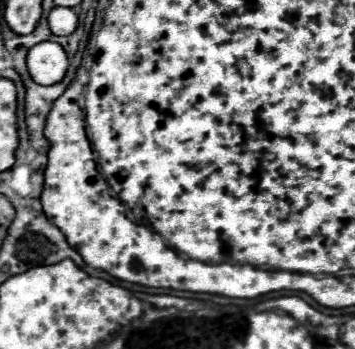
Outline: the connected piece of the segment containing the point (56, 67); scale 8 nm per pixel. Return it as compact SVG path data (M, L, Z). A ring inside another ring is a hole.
M41 42L27 54L27 70L37 84L57 84L67 72L69 60L57 42Z

